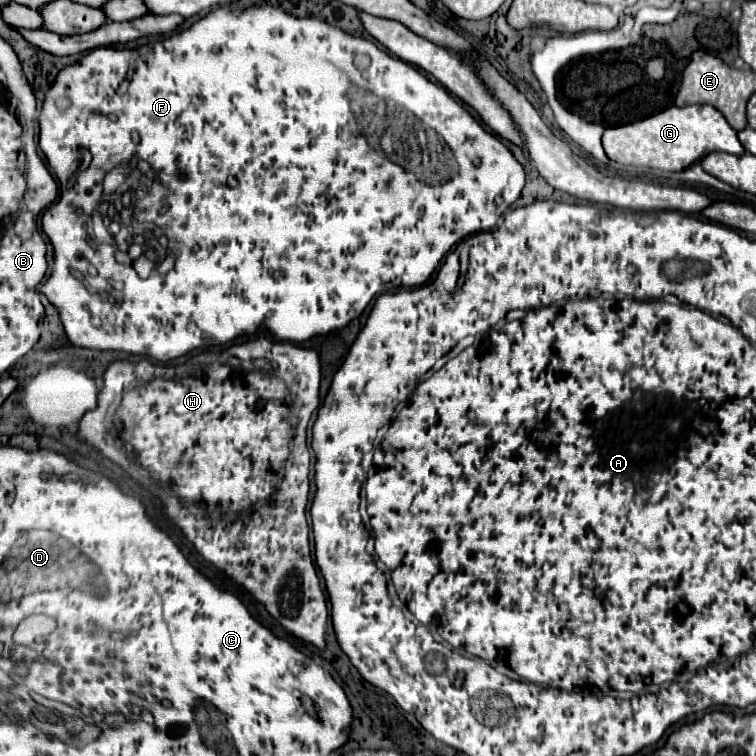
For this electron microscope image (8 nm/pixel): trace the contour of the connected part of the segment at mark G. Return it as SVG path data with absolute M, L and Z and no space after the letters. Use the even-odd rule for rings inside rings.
M670 105L668 109L646 119L618 127L606 127L602 135L602 147L606 155L616 163L650 167L660 171L682 171L694 163L700 163L712 151L726 151L732 155L744 153L736 131L728 125L724 115L710 105Z

